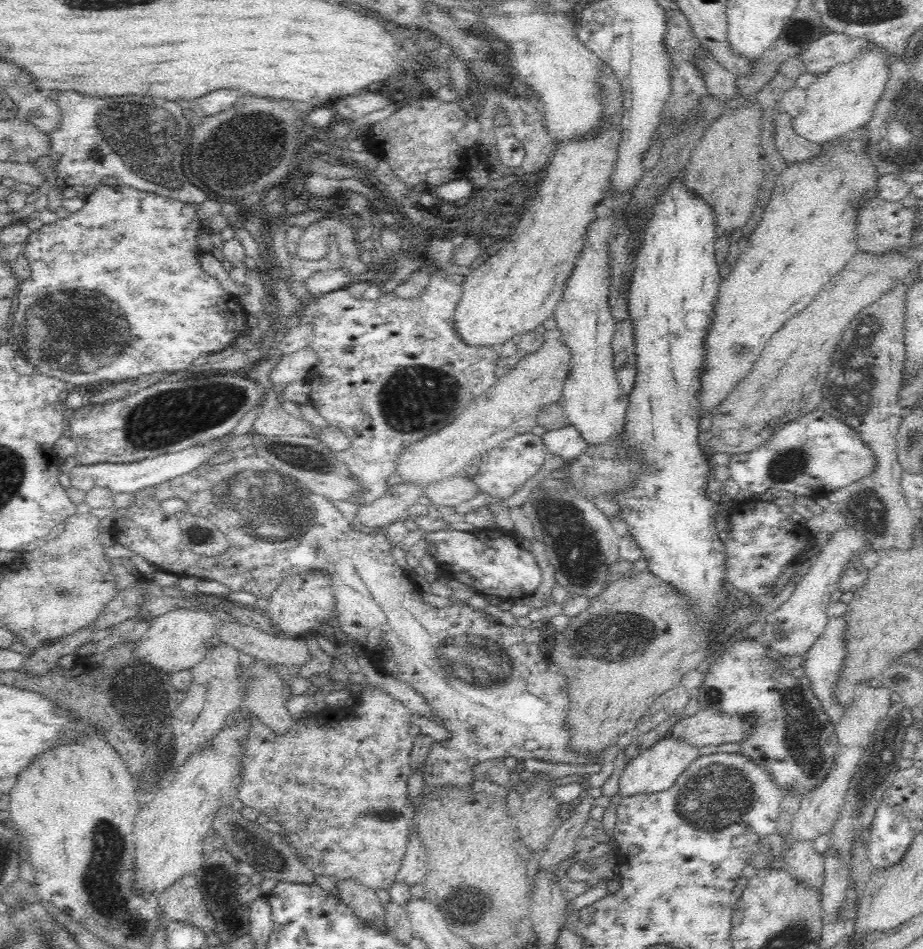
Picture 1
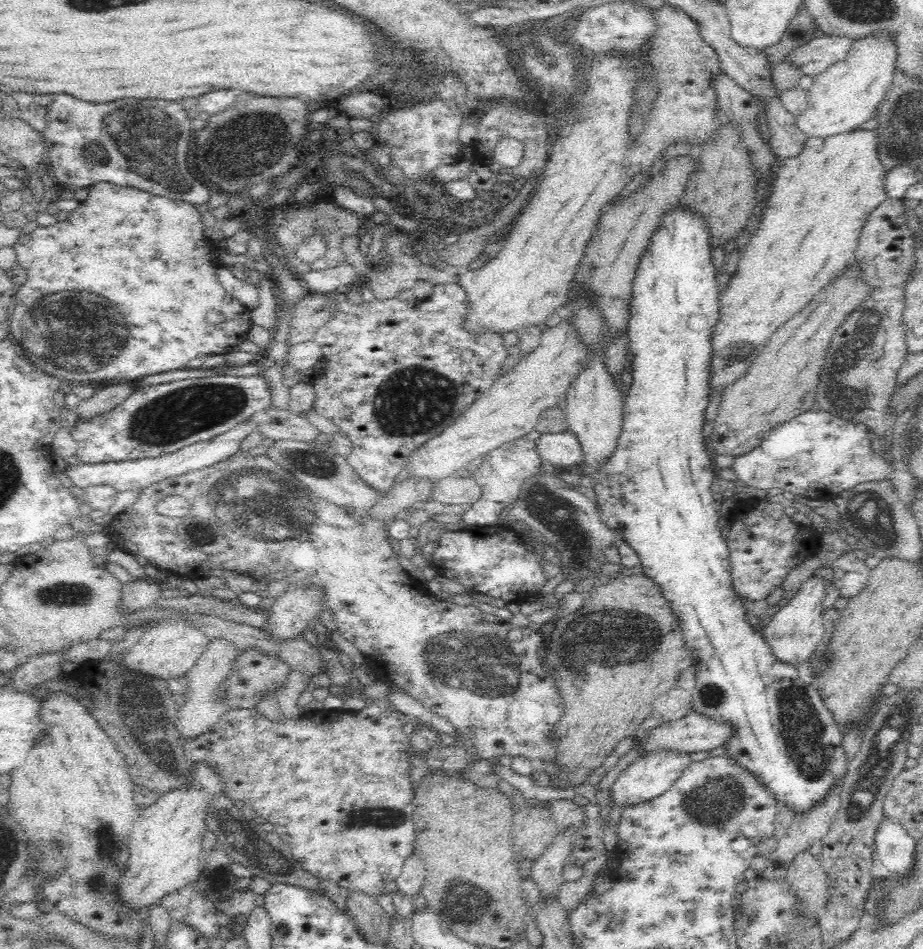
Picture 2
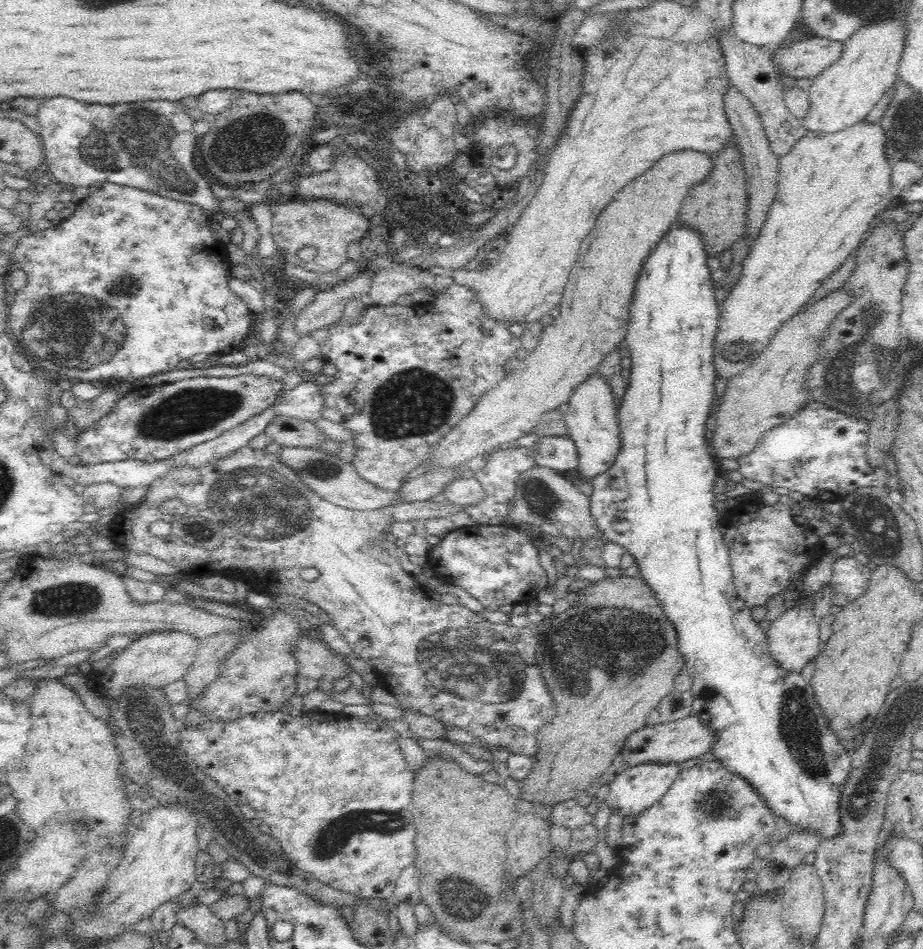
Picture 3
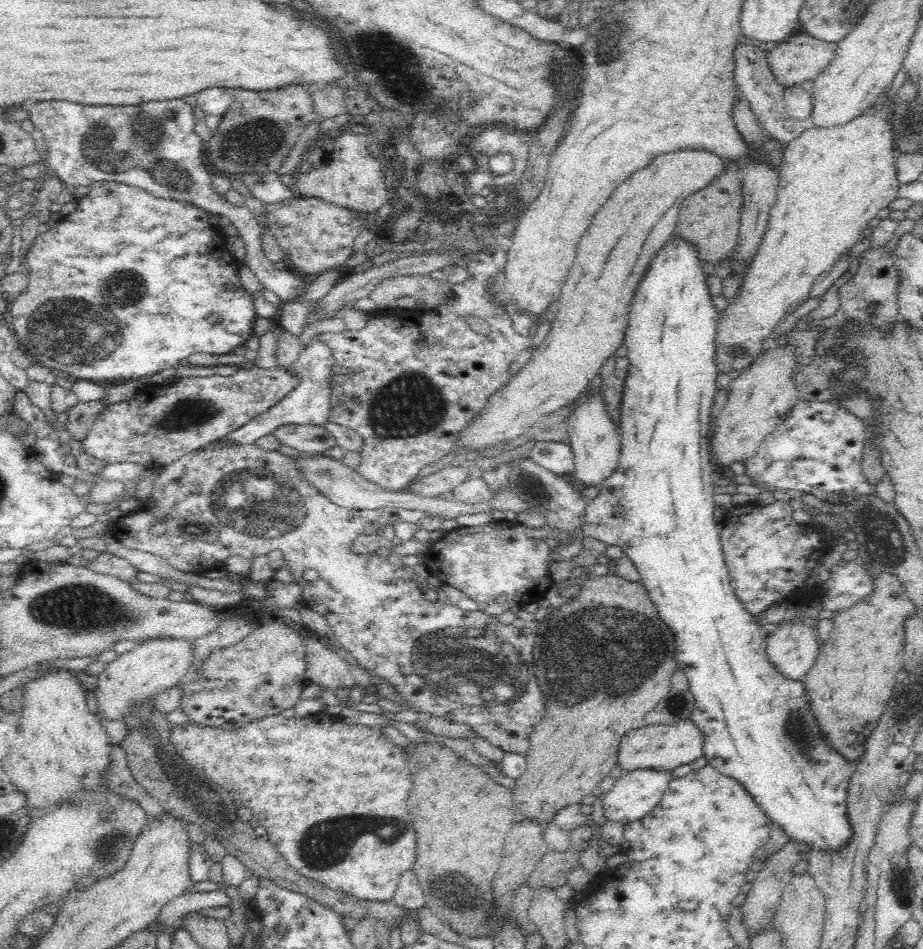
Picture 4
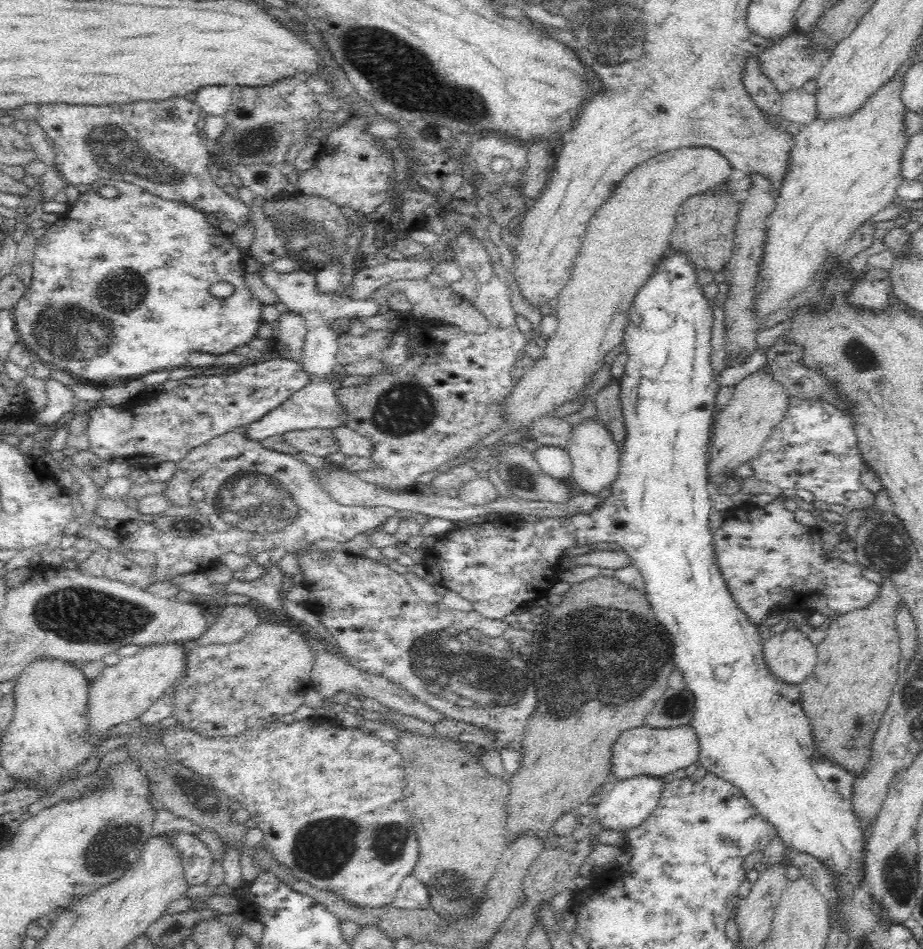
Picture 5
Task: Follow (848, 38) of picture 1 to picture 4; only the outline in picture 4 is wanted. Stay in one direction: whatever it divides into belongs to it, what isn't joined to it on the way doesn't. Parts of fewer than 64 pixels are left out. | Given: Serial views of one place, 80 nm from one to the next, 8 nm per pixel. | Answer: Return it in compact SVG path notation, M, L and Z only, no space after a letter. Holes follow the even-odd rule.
M802 31L792 34L787 40L772 45L767 50L767 61L781 86L799 86L806 80L814 80L836 56L837 43L826 42Z

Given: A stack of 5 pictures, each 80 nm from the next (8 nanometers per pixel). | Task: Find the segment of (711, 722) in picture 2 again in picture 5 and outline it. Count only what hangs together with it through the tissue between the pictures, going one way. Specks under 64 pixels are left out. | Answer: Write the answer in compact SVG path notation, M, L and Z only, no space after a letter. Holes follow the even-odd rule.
M690 724L671 728L640 726L625 731L612 747L612 770L618 779L640 774L664 777L670 772L686 768L698 761L700 741Z

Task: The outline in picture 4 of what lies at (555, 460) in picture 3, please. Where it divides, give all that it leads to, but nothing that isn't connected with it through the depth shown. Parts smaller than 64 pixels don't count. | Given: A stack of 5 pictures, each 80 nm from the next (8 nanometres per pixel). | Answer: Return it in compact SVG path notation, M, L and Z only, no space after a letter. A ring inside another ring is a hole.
M535 440L528 451L528 458L535 464L560 476L575 469L574 453L566 440Z

